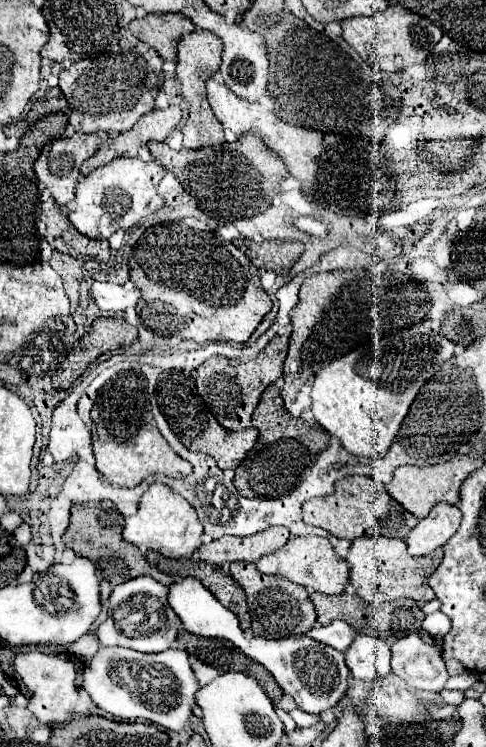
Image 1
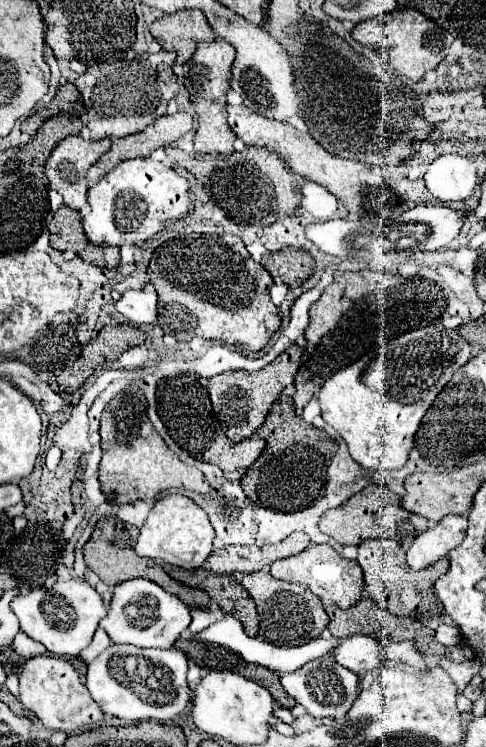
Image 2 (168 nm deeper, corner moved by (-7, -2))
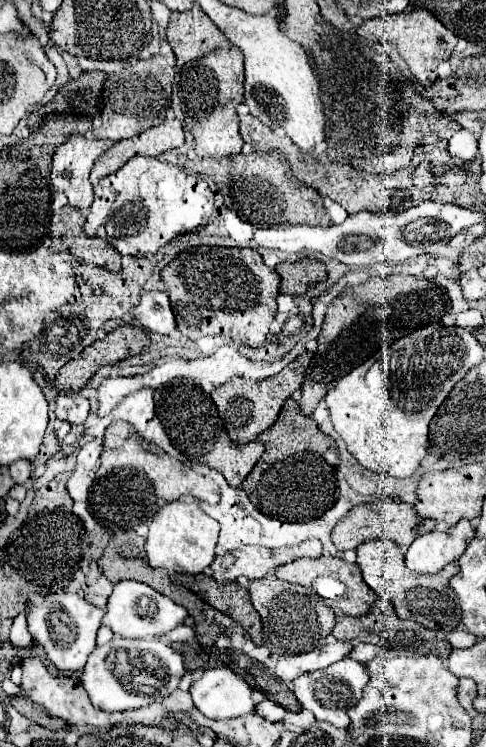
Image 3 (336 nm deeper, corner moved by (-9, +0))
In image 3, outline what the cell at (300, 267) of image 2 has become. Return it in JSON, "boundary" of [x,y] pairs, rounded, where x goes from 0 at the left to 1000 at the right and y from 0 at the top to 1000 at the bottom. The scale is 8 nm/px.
{"boundary":[[[613,348],[605,353],[576,353],[568,359],[576,364],[580,378],[576,378],[576,391],[597,394],[597,396],[617,396],[634,391],[646,380],[667,378],[675,372],[671,356],[658,348]]]}

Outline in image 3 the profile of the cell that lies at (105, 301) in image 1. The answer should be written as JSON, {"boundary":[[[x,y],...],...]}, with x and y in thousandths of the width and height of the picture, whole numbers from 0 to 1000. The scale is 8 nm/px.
{"boundary":[[[300,391],[288,407],[276,412],[276,426],[284,434],[321,447],[350,447],[362,442],[362,426],[350,412],[350,399],[342,391]]]}

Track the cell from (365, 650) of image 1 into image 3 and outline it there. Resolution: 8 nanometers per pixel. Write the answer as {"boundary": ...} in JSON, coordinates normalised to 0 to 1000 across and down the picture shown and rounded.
{"boundary":[[[695,857],[691,862],[671,862],[671,865],[654,867],[654,870],[630,873],[630,876],[572,881],[568,905],[580,913],[601,913],[605,908],[613,908],[626,900],[646,900],[646,897],[671,894],[671,892],[712,881],[720,870],[724,870],[724,862],[700,862],[700,857]]]}

